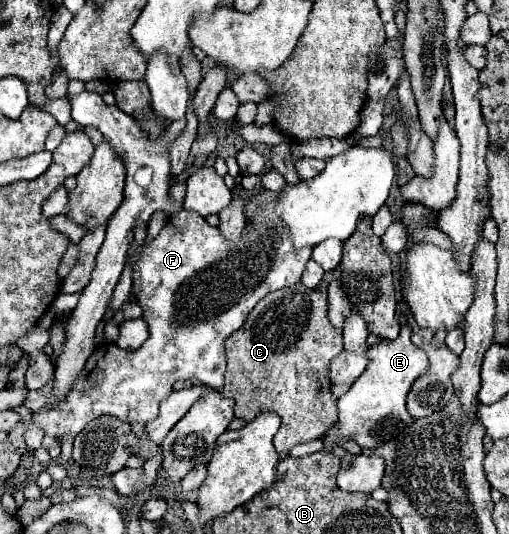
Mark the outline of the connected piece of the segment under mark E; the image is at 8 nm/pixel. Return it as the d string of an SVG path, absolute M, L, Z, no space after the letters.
M402 324L396 340L380 340L368 350L368 368L352 384L352 388L338 398L338 434L330 436L326 444L336 444L338 440L352 438L362 448L378 448L396 434L402 434L414 418L406 410L406 396L416 378L428 372L430 362L424 350L416 348L410 340L410 326Z

